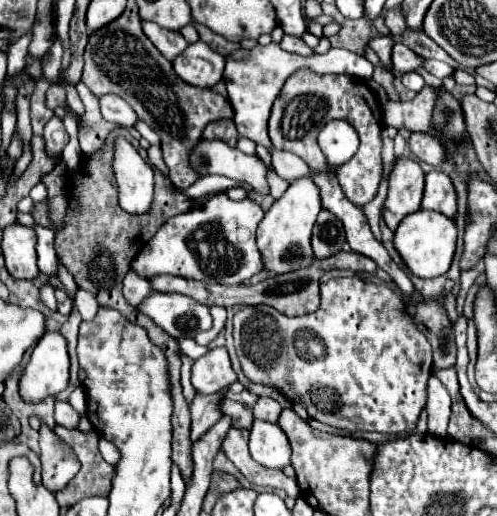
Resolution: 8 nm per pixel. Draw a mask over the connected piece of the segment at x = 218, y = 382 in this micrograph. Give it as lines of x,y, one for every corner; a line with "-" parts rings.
213,348
191,368
191,384
201,394
213,394
229,384
237,382
237,374
231,366
227,348

